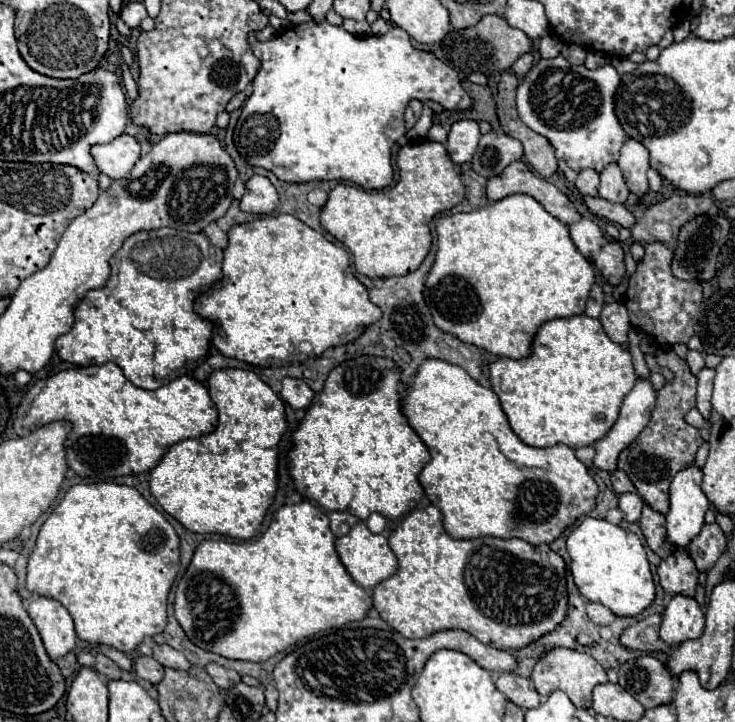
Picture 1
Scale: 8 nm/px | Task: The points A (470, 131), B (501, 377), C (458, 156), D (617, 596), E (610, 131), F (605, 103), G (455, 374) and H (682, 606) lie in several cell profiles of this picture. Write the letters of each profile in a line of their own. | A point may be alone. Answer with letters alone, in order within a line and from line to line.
A C
B
D
E F
G
H

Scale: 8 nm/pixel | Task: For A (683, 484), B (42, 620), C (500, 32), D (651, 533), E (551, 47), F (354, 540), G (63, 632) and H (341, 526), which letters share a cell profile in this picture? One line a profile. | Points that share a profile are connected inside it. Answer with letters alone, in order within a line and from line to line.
A
B G
C
D
E
F
H

